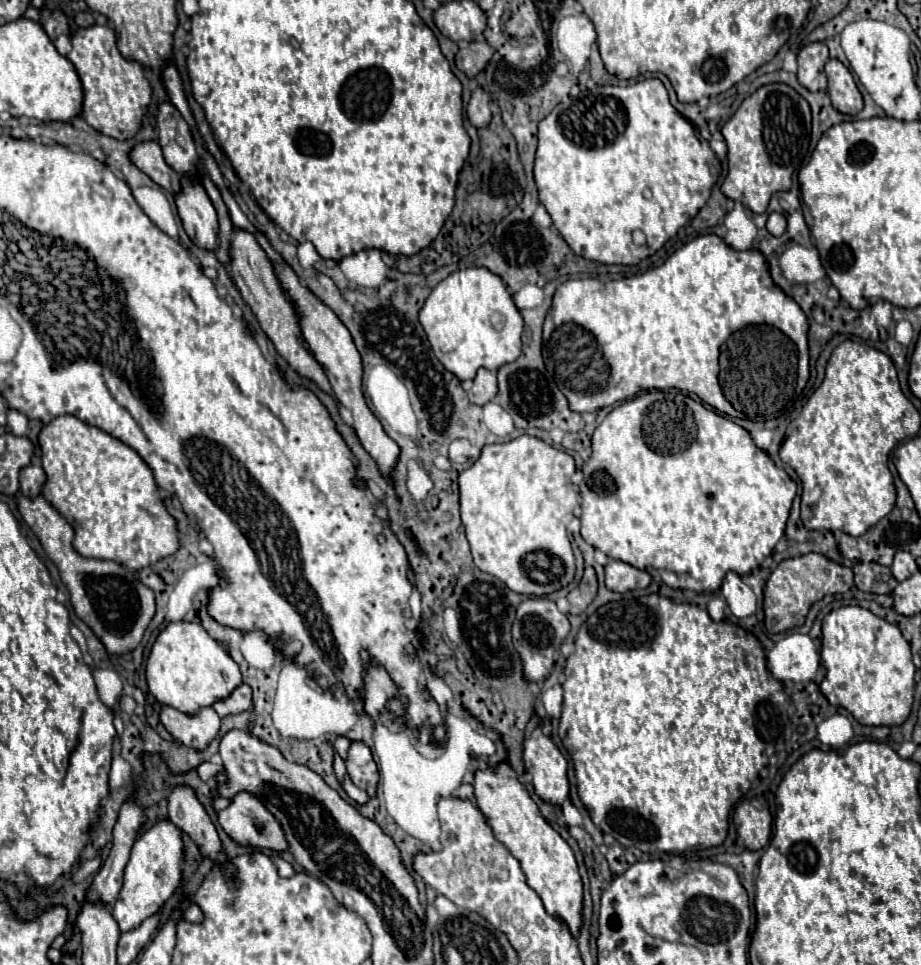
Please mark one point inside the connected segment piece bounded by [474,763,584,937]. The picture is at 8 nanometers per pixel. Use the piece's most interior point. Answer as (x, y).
(549, 865)

